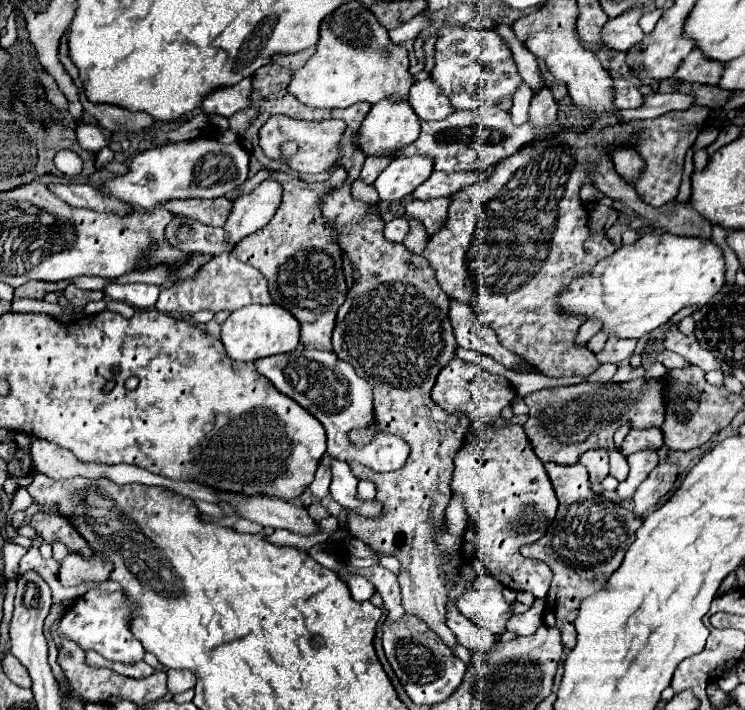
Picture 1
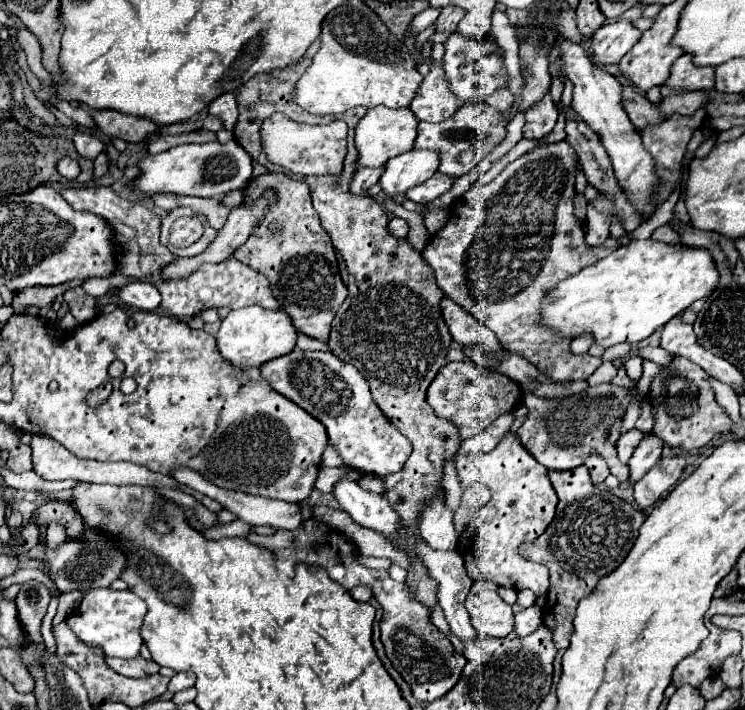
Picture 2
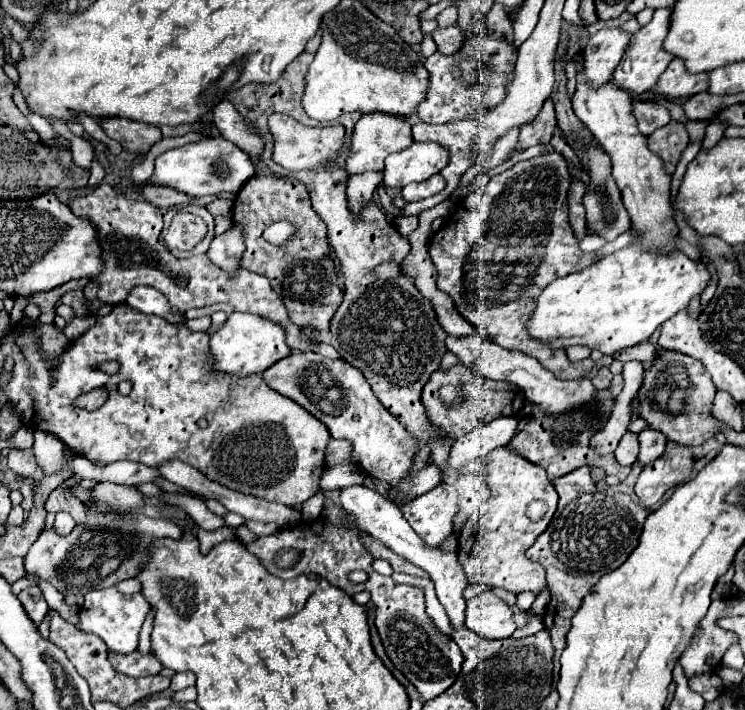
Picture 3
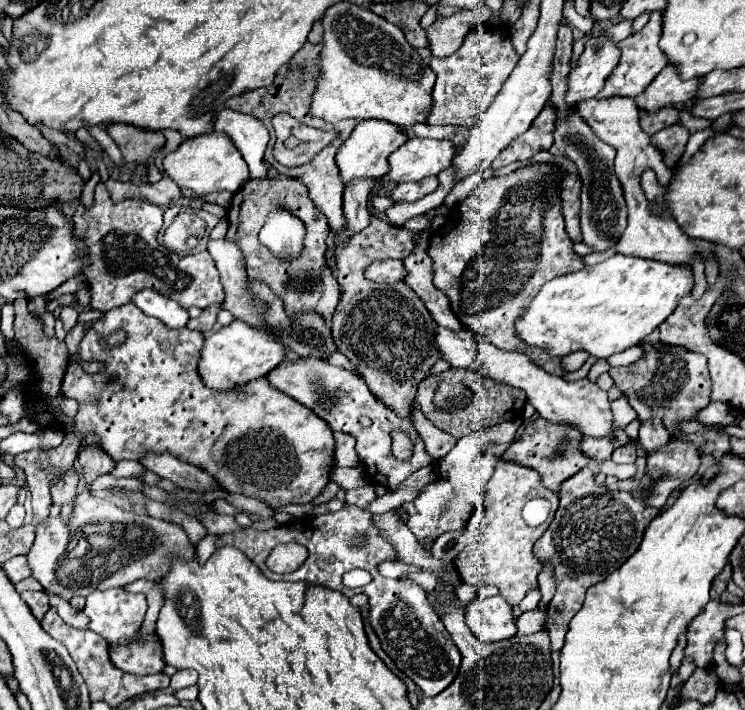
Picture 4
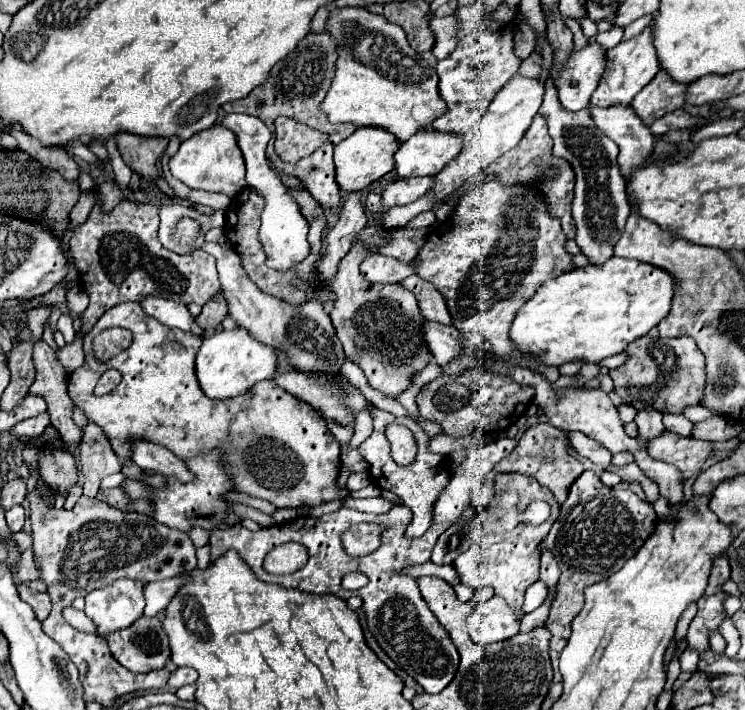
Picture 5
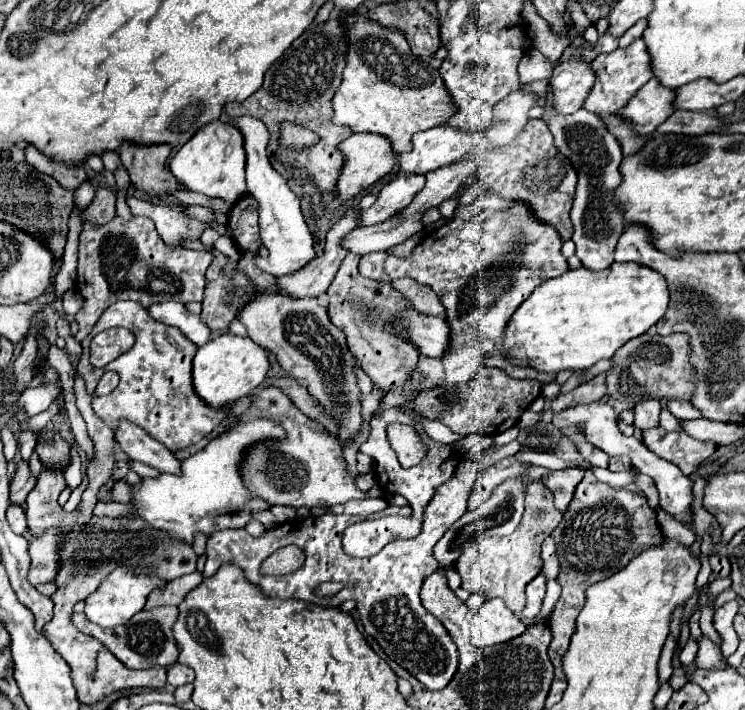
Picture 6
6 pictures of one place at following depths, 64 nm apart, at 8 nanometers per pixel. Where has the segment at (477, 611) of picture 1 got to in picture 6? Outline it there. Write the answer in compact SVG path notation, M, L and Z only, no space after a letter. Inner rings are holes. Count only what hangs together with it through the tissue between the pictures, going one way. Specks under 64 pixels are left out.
M490 598L470 620L472 642L478 648L508 642L526 630L526 624L506 608L502 598Z

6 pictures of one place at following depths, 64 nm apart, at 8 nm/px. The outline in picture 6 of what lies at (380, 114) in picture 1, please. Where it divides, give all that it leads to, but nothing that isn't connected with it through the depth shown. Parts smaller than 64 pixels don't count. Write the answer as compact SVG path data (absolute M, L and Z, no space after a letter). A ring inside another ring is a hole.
M366 132L366 134L352 134L350 138L346 138L344 142L338 144L340 154L344 156L344 164L338 176L338 186L336 186L336 198L328 204L330 210L340 208L346 200L354 198L358 192L370 188L376 180L380 180L384 174L388 174L392 170L392 166L396 164L396 154L392 150L390 141L379 134Z

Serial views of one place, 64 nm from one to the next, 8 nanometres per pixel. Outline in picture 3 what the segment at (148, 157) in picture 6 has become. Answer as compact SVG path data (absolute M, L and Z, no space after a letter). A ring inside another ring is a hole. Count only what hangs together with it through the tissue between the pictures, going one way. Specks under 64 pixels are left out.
M112 116L112 118L98 120L98 124L110 138L118 140L128 152L148 152L150 146L162 138L158 126L128 120L128 118Z

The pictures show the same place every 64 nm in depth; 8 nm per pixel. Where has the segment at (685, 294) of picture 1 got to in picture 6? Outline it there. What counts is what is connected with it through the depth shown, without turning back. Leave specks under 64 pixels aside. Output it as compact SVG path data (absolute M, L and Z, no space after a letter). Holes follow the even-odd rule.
M614 262L612 266L600 272L594 272L590 268L568 270L566 274L540 284L530 294L530 298L518 306L518 310L506 326L504 350L516 366L530 364L542 372L560 372L564 368L584 370L594 366L598 360L612 358L614 352L628 340L648 332L648 328L664 316L668 300L670 292L664 276L642 264Z

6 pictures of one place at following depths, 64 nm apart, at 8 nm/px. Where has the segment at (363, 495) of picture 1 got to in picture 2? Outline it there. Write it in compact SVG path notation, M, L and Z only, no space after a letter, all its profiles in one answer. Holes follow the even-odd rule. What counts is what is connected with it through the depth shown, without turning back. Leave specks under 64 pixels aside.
M362 476L362 478L358 480L358 486L362 486L362 490L376 492L376 494L380 494L380 492L384 490L382 480L380 480L380 478L374 478L374 476Z

